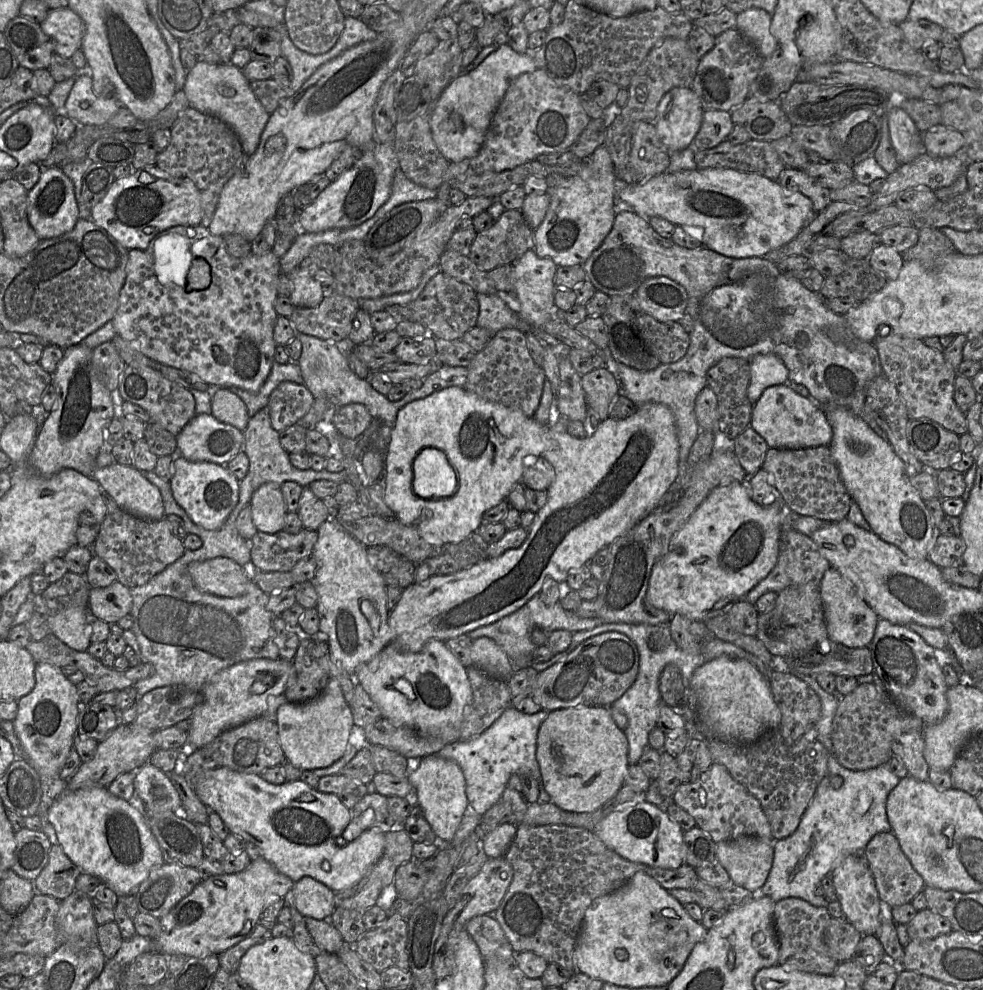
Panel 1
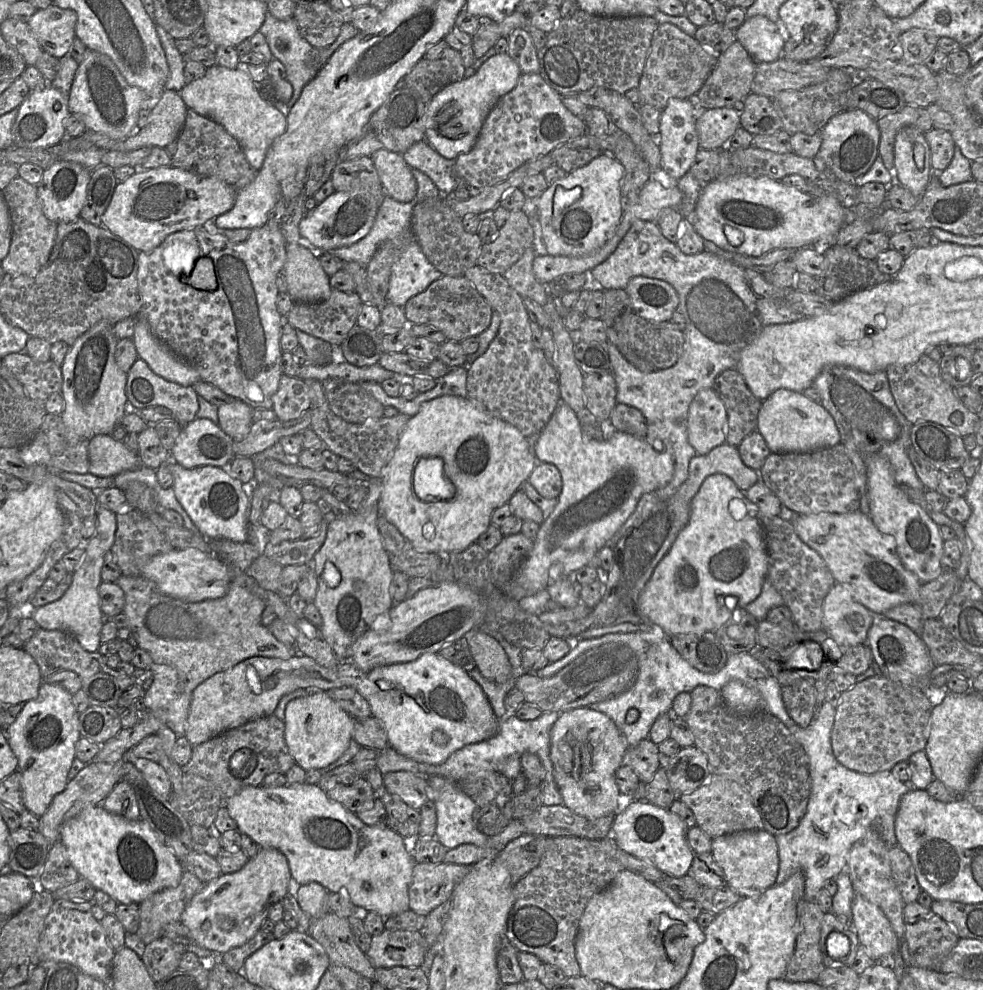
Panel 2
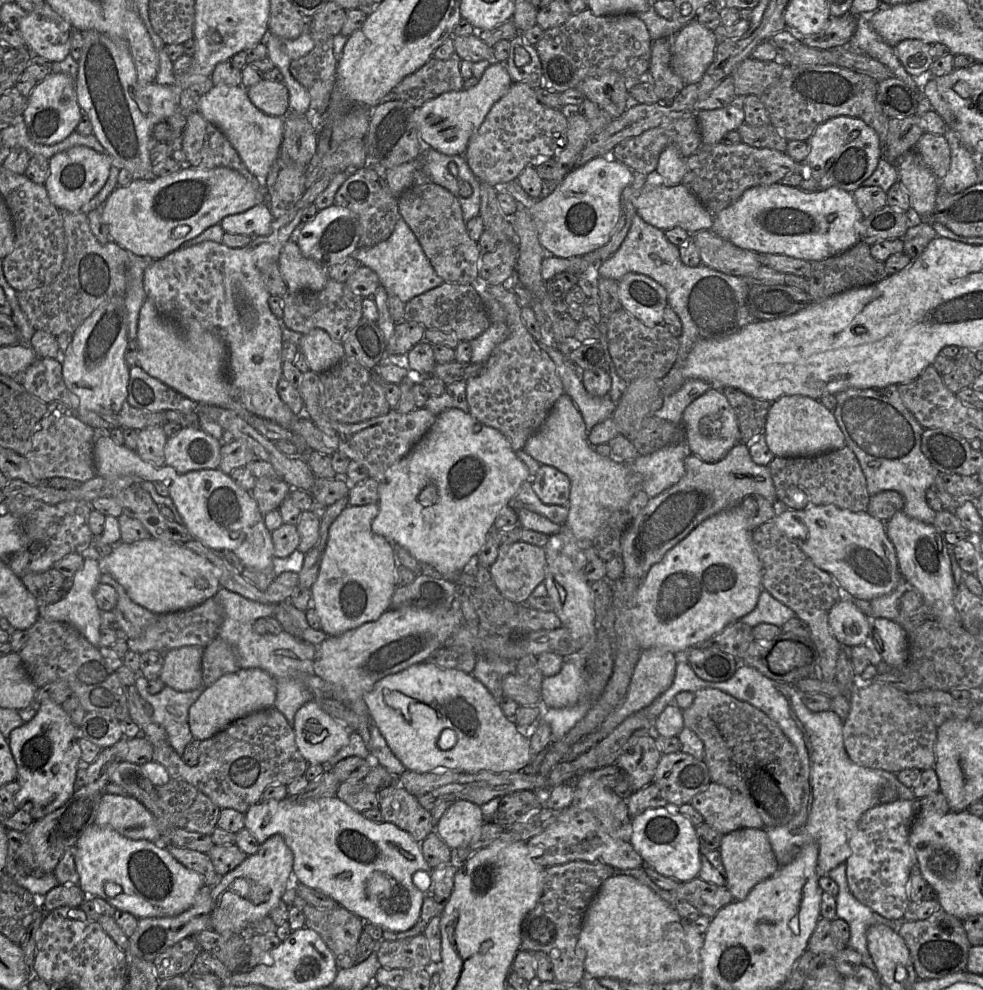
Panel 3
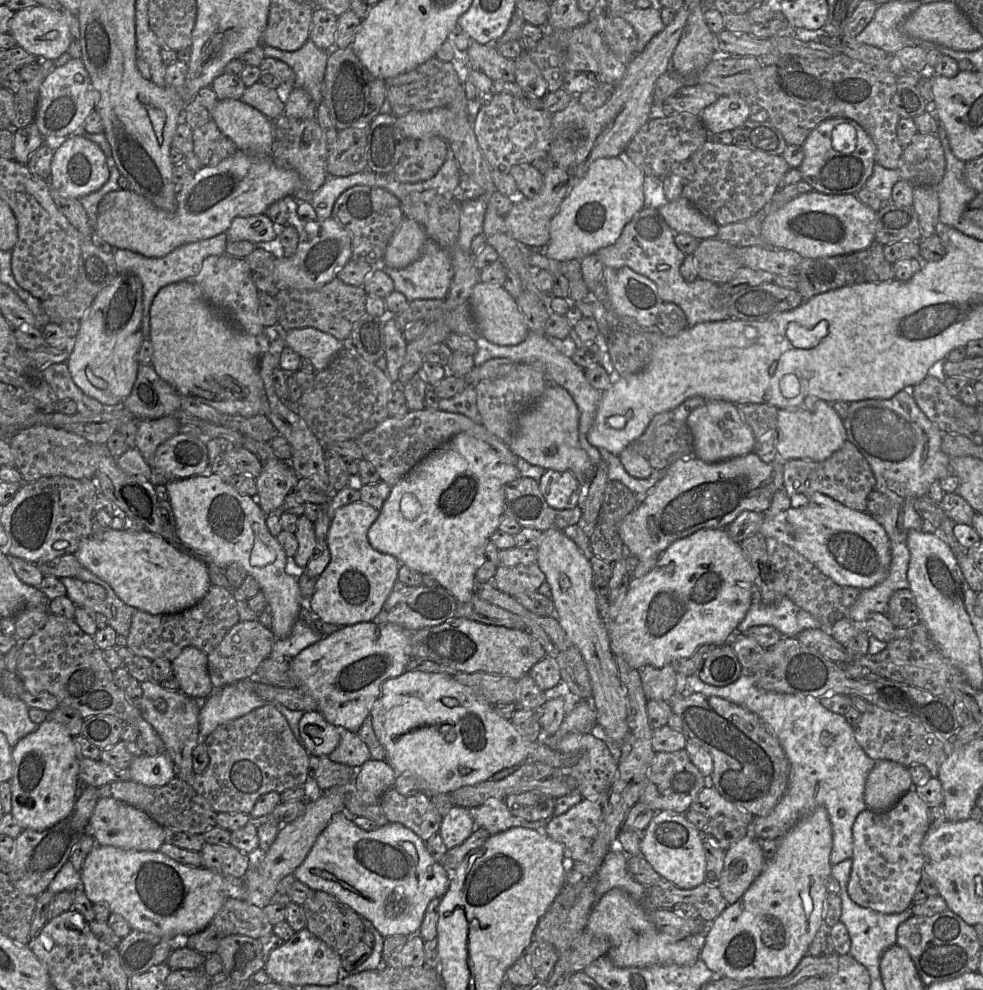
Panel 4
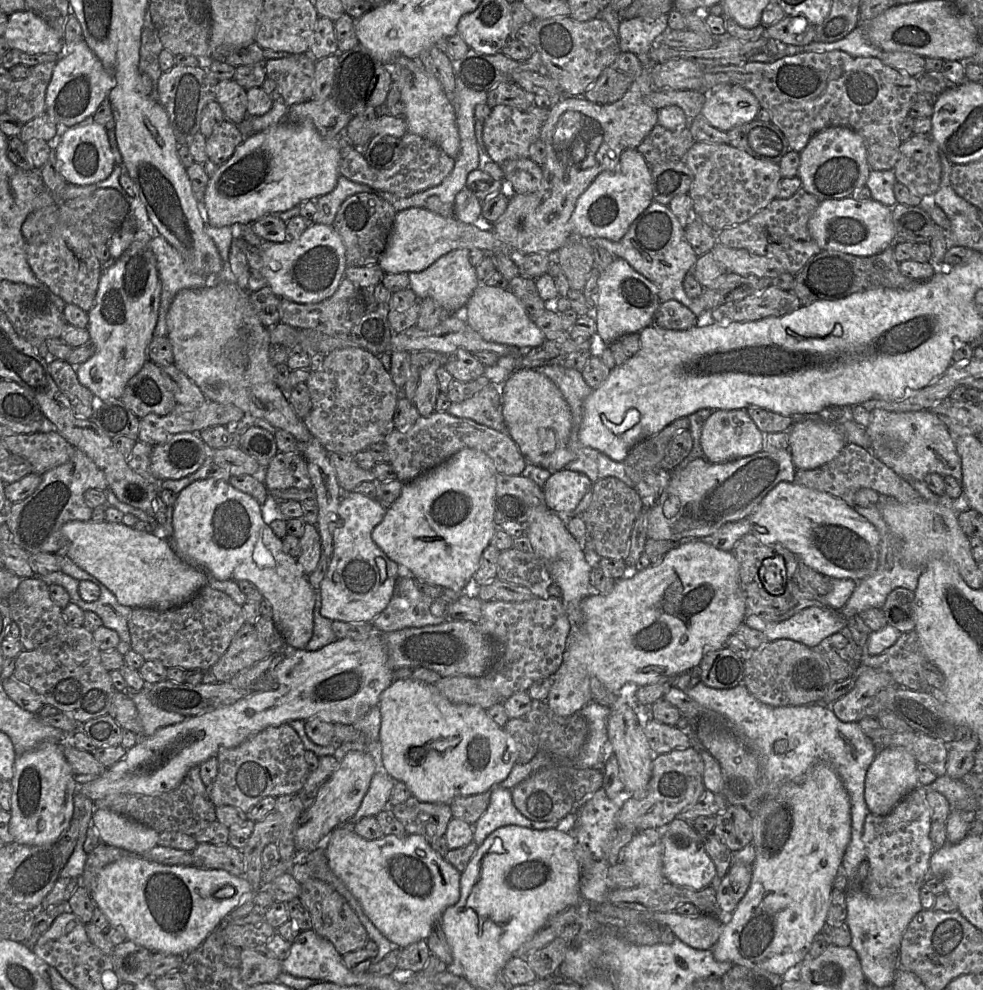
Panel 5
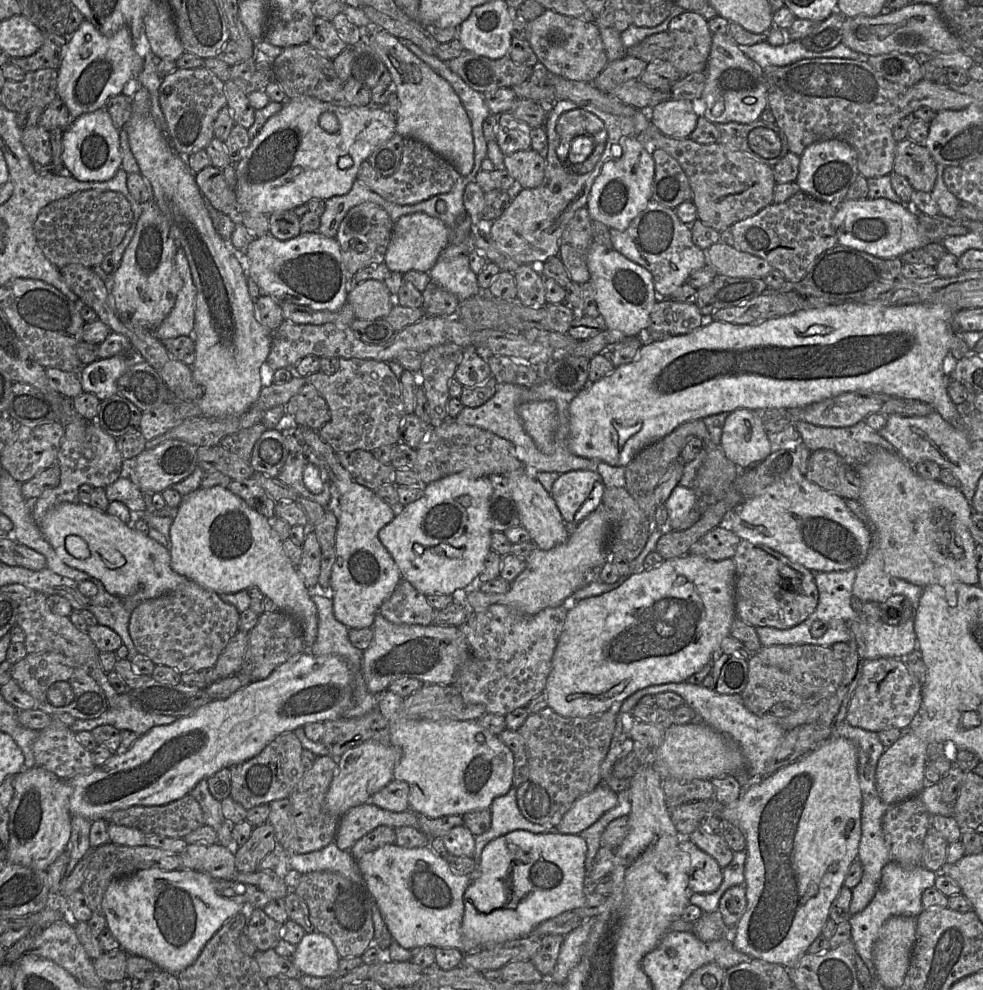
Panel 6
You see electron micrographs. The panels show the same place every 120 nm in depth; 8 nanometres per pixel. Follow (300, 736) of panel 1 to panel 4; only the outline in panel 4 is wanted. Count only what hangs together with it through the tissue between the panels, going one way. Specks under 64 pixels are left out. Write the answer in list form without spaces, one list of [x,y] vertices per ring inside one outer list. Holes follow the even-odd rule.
[[[316,710],[304,713],[299,722],[301,744],[310,755],[327,757],[338,746],[343,728],[328,722]]]

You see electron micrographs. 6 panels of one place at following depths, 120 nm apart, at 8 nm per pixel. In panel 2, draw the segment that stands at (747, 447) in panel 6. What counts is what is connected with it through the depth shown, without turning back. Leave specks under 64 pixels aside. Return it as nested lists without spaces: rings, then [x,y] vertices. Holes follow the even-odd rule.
[[[711,388],[698,392],[688,411],[688,441],[697,455],[706,455],[726,442],[726,408]]]

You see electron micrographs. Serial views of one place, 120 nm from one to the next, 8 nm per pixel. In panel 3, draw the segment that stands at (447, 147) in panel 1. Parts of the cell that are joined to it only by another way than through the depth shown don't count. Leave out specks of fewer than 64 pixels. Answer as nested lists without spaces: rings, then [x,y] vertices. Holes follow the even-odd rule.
[[[505,63],[490,64],[478,83],[459,91],[443,93],[414,109],[414,120],[424,146],[445,155],[464,155],[472,135],[478,130],[491,107],[510,89],[513,81]]]

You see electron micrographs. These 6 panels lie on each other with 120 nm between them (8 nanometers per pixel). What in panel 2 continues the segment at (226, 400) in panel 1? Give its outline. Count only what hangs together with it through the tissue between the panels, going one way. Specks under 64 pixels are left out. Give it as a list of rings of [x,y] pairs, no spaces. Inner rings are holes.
[[[233,399],[217,407],[218,425],[232,439],[245,437],[253,423],[253,408],[247,403]]]

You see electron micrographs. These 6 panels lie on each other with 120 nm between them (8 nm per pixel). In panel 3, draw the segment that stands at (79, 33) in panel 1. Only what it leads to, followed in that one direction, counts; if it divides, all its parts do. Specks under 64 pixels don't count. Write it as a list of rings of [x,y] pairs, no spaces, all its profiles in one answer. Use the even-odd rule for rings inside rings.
[[[47,3],[28,12],[18,29],[32,54],[51,63],[63,61],[70,54],[75,28]]]

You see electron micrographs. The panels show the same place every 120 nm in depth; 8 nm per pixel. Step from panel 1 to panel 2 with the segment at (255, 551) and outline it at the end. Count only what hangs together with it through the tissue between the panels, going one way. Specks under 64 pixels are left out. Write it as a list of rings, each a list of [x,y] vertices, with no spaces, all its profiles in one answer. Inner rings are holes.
[[[323,520],[319,533],[308,539],[282,541],[278,544],[268,542],[263,556],[278,562],[281,566],[309,564],[322,547],[327,535],[328,522]]]

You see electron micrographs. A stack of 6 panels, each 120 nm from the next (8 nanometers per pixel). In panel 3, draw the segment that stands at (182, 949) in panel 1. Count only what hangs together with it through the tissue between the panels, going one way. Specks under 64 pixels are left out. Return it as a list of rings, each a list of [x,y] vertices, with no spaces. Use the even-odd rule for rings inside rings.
[[[280,835],[268,838],[260,844],[257,852],[247,856],[243,863],[233,871],[221,876],[217,883],[211,887],[212,899],[211,925],[212,931],[221,936],[244,934],[244,929],[252,922],[269,916],[270,911],[280,902],[286,890],[291,872],[293,871],[293,853]]]

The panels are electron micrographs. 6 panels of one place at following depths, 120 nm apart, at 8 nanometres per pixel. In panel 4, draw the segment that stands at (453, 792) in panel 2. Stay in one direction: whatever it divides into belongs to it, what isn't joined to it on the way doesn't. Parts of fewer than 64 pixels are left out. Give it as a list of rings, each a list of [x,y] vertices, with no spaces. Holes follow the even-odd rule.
[[[454,806],[443,816],[438,834],[449,850],[463,843],[472,834],[475,827],[470,809]]]

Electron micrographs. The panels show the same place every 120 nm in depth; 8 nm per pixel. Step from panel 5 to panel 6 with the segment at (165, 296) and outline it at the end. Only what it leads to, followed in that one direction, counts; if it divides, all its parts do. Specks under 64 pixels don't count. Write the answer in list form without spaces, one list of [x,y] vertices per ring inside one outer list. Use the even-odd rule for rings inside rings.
[[[178,248],[174,257],[174,266],[181,280],[174,306],[166,319],[154,331],[159,340],[179,336],[193,337],[195,322],[196,287],[194,285],[188,260],[183,249]]]

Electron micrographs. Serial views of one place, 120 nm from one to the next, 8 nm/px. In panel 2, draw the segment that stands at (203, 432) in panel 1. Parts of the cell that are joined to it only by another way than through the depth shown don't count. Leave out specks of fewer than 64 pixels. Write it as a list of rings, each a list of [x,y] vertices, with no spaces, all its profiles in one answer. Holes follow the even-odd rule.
[[[196,418],[181,428],[169,456],[188,469],[206,465],[227,468],[234,457],[233,442],[218,424]]]

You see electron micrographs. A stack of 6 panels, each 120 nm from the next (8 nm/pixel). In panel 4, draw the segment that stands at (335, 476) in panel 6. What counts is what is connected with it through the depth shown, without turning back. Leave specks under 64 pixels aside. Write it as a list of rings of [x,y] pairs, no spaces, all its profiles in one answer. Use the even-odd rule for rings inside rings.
[[[189,281],[161,288],[152,301],[149,314],[149,340],[153,346],[151,365],[179,395],[193,397],[224,414],[245,417],[268,415],[268,399],[259,373],[261,355],[269,349],[266,336],[242,332],[229,318],[214,309],[205,300],[200,288]],[[358,501],[342,506],[332,518],[327,536],[331,559],[310,598],[312,611],[323,621],[339,627],[372,621],[398,581],[399,560],[375,550],[368,540],[368,531],[379,514],[376,508]]]

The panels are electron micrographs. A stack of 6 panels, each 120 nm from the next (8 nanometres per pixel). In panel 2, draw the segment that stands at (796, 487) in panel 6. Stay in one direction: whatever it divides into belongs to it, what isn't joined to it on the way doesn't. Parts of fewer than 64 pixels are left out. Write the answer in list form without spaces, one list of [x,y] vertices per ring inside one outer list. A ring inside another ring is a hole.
[[[859,510],[842,514],[822,512],[797,515],[791,523],[799,538],[823,559],[836,583],[843,585],[857,602],[874,615],[882,616],[887,610],[900,604],[918,604],[922,583],[903,566],[896,551],[895,539],[881,533],[869,515]]]

